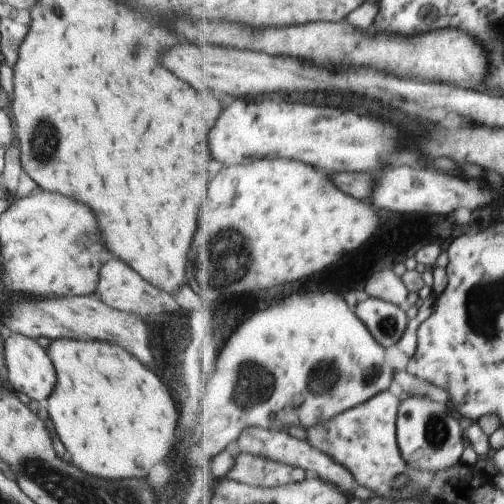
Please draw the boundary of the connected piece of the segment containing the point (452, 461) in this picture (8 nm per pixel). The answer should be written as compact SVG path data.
M412 396L403 400L399 412L399 445L412 468L422 472L442 472L462 462L468 442L461 417L451 405L428 396Z

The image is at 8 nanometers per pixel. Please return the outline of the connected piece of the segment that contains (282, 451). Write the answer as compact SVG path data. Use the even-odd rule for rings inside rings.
M250 426L248 430L244 430L244 434L237 439L237 444L240 447L240 453L256 454L256 456L264 456L276 462L281 462L290 466L304 468L308 472L314 472L318 478L323 478L326 482L332 482L340 487L345 493L352 493L358 486L356 475L348 470L347 466L336 462L331 454L326 454L322 450L318 450L316 446L308 440L301 440L292 436L290 432L284 432L280 428L267 428L260 426Z

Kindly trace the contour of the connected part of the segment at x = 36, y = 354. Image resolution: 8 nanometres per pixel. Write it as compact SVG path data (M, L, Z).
M8 333L4 340L4 362L8 370L8 380L14 392L26 394L31 401L47 400L56 386L56 370L48 352L35 339L18 333Z

